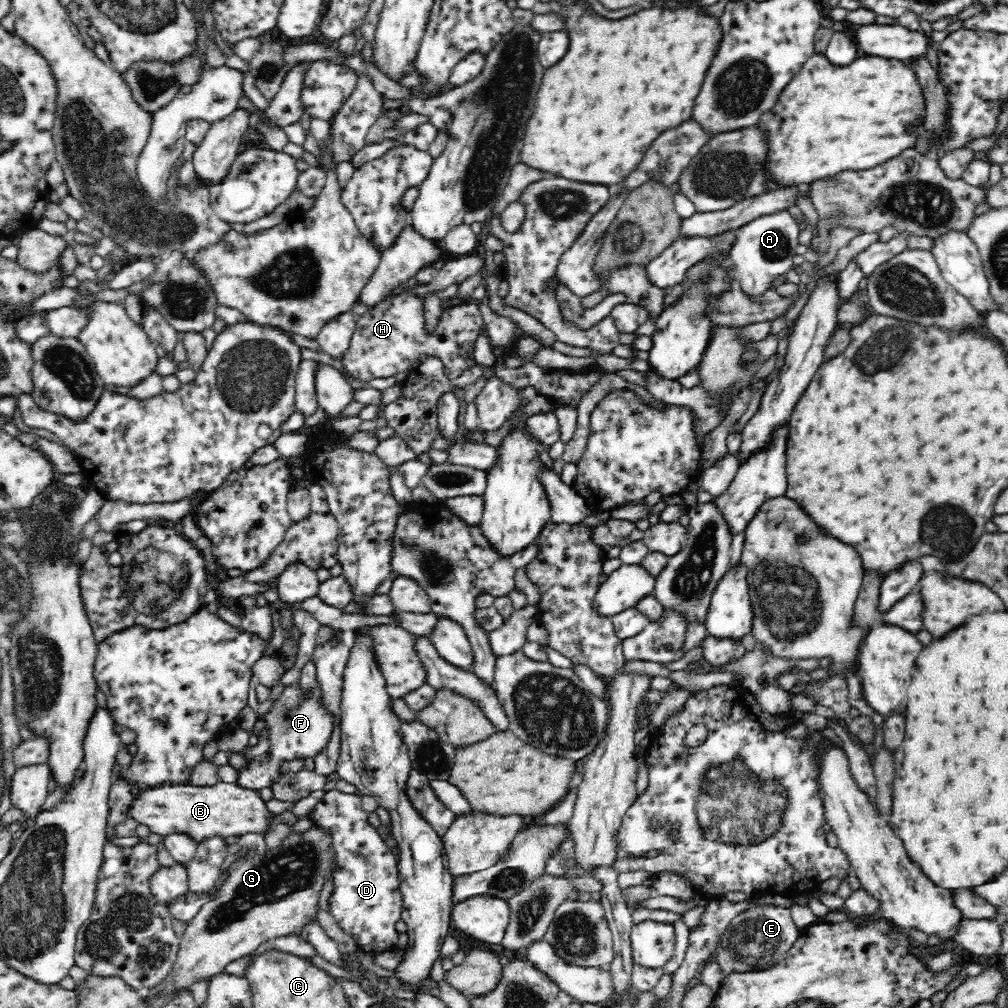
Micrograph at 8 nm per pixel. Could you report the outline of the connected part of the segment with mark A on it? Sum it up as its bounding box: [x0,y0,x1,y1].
[730,210,803,295]

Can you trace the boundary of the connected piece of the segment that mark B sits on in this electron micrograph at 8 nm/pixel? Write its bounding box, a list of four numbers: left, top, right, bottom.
[124,782,271,842]

